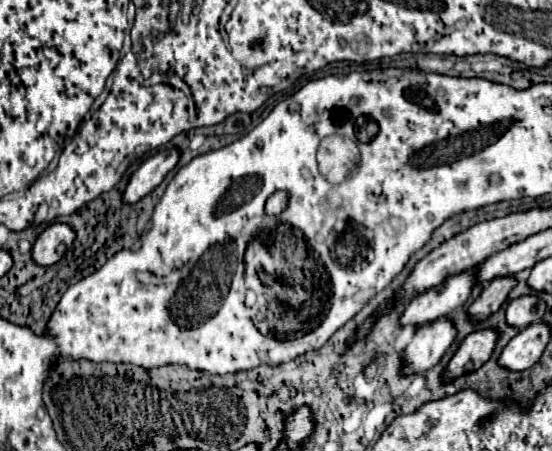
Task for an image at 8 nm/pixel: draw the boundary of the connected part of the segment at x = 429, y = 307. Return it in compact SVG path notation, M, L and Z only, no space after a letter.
M462 272L460 276L450 276L448 280L444 280L444 284L440 284L440 288L432 288L410 300L410 304L400 316L400 326L412 324L420 328L440 318L446 318L466 302L472 286L474 284L470 272Z

